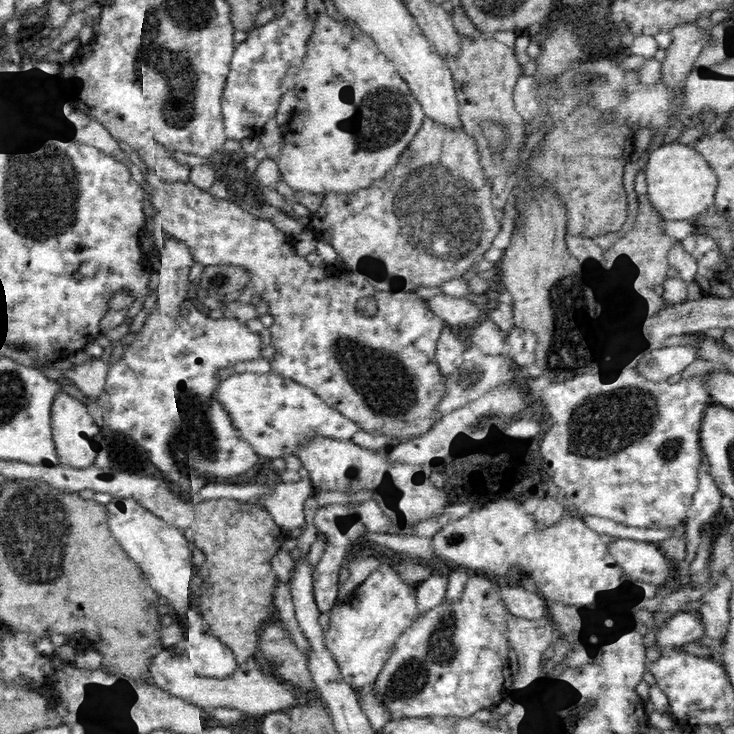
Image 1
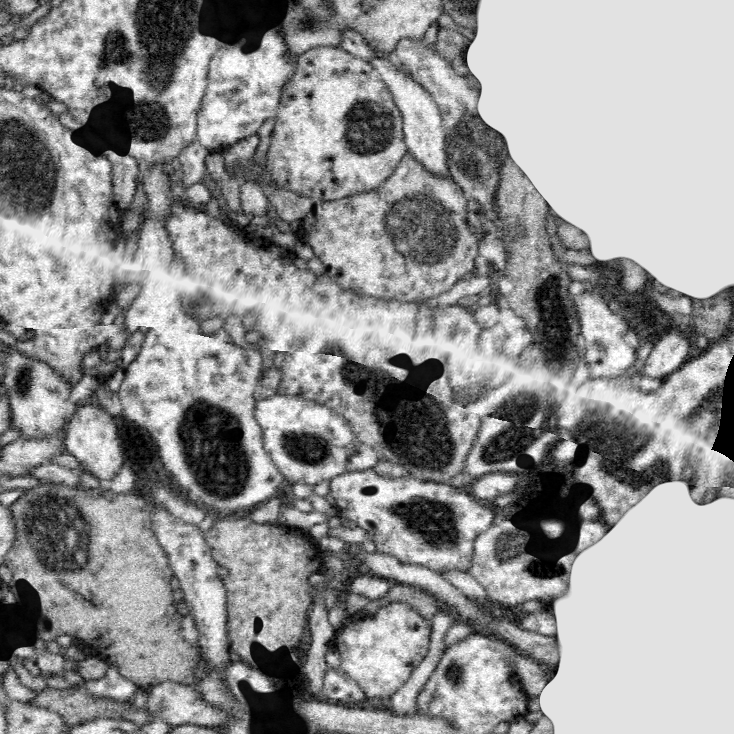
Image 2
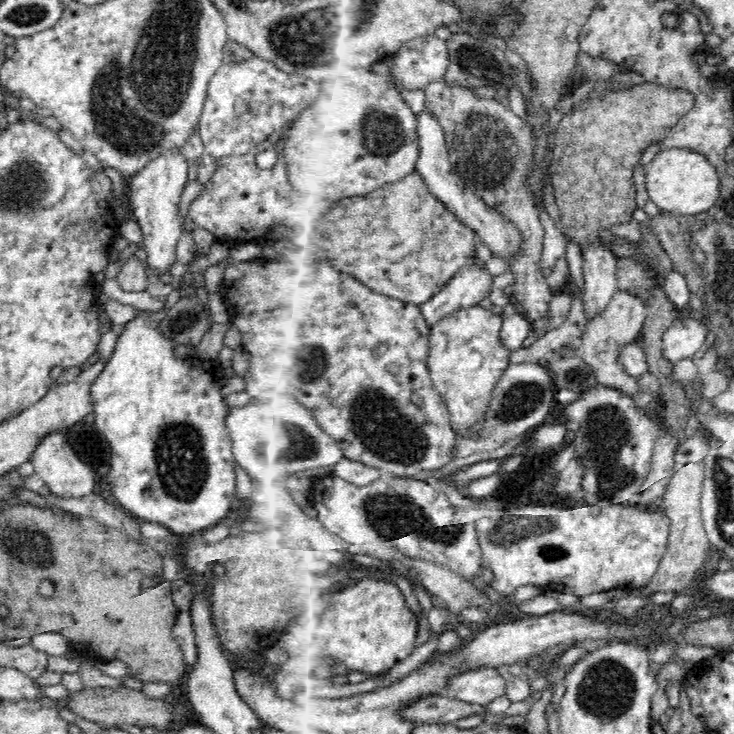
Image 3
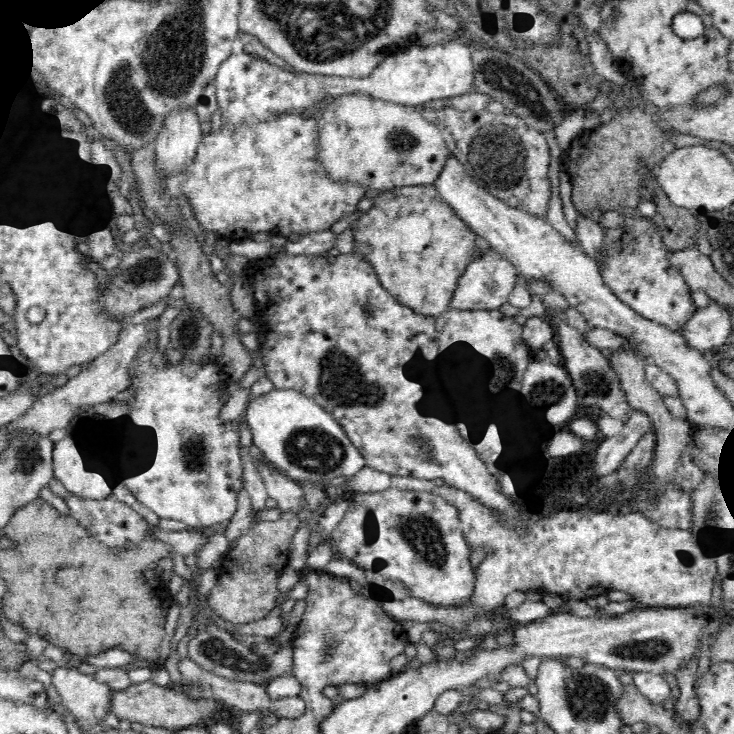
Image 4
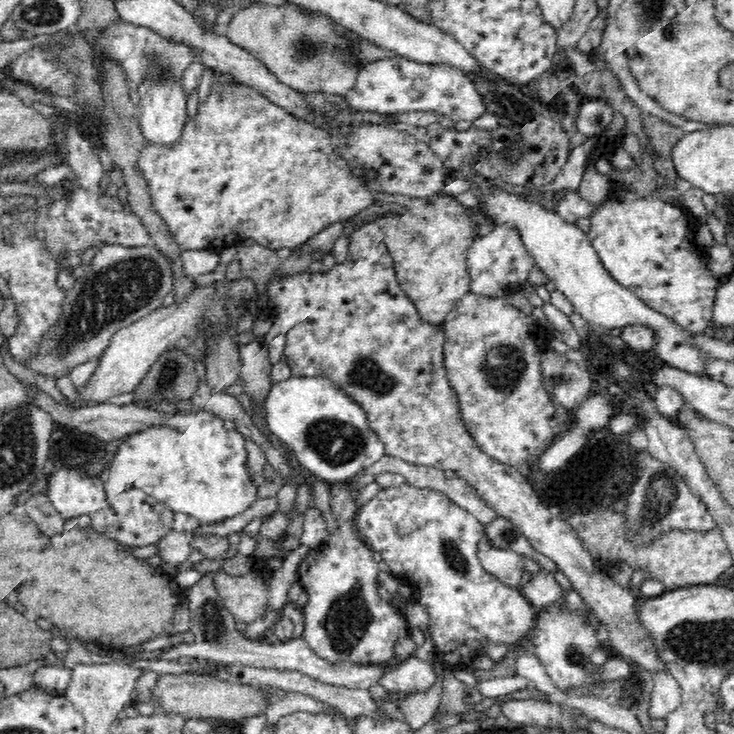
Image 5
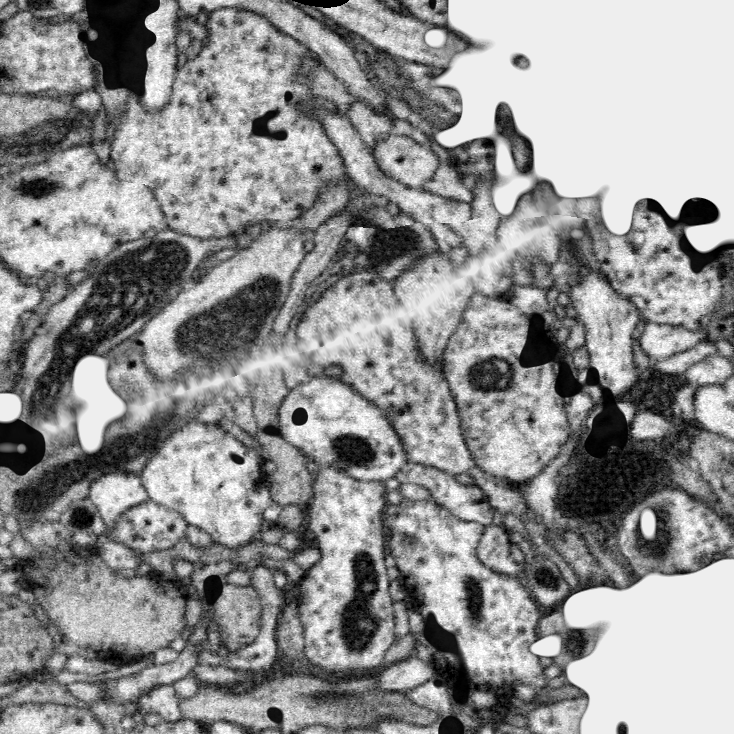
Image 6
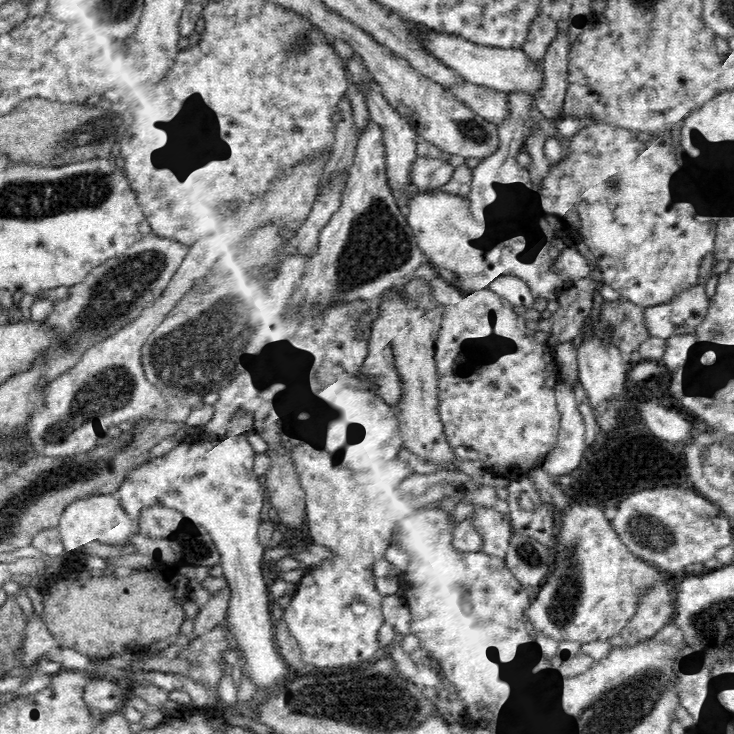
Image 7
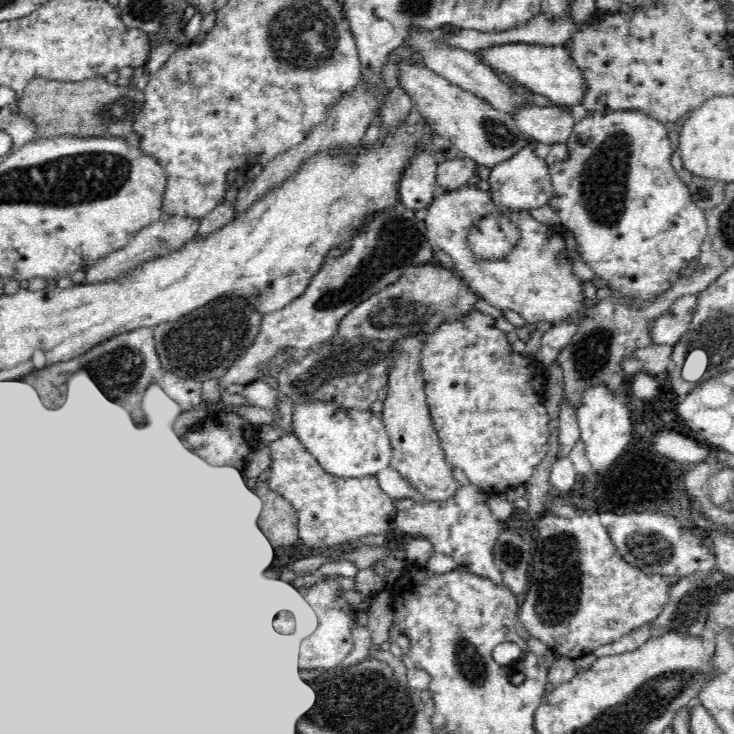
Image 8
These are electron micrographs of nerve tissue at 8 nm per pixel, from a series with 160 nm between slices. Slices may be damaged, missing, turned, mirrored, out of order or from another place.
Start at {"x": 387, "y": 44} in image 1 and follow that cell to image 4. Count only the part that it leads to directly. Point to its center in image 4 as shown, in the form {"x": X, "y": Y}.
{"x": 538, "y": 251}

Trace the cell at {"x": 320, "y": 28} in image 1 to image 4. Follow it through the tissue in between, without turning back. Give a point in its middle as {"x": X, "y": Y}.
{"x": 387, "y": 146}

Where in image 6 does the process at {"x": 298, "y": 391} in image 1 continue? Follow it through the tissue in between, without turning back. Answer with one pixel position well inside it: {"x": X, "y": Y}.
{"x": 332, "y": 424}

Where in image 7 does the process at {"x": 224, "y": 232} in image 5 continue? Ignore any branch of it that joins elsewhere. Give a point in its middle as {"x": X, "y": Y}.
{"x": 257, "y": 93}

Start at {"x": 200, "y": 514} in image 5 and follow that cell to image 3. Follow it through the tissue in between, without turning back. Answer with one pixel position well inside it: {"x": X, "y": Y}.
{"x": 172, "y": 460}

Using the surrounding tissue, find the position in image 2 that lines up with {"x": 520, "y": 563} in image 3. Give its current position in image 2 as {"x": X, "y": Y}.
{"x": 525, "y": 580}

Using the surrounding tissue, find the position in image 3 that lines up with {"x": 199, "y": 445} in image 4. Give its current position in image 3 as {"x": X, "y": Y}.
{"x": 183, "y": 456}

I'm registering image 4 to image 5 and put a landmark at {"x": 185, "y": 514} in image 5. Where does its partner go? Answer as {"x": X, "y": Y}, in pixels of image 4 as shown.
{"x": 172, "y": 525}

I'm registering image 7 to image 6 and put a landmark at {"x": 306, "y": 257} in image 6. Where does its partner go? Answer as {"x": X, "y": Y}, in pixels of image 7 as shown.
{"x": 282, "y": 258}

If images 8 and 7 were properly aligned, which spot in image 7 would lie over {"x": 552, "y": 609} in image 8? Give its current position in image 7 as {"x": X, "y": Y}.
{"x": 561, "y": 594}

